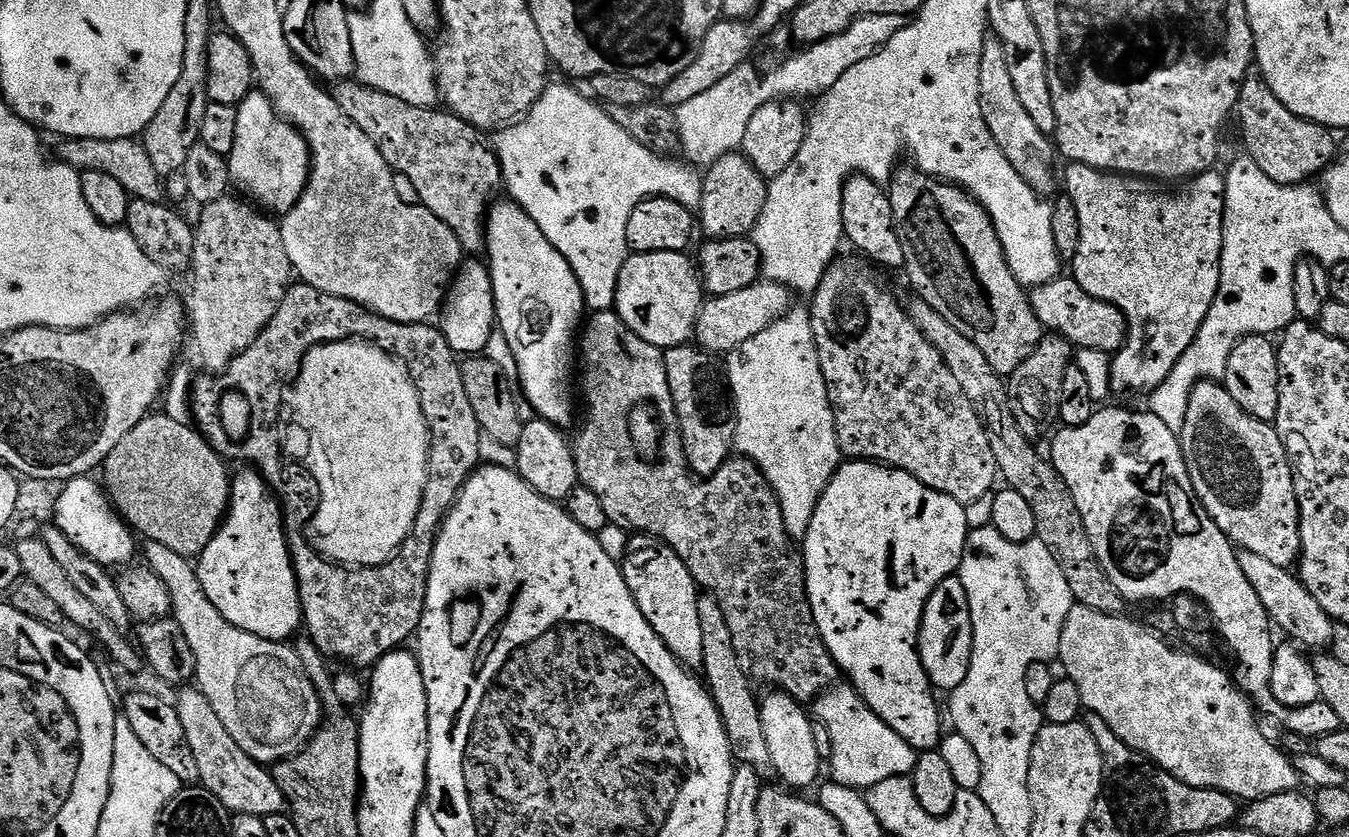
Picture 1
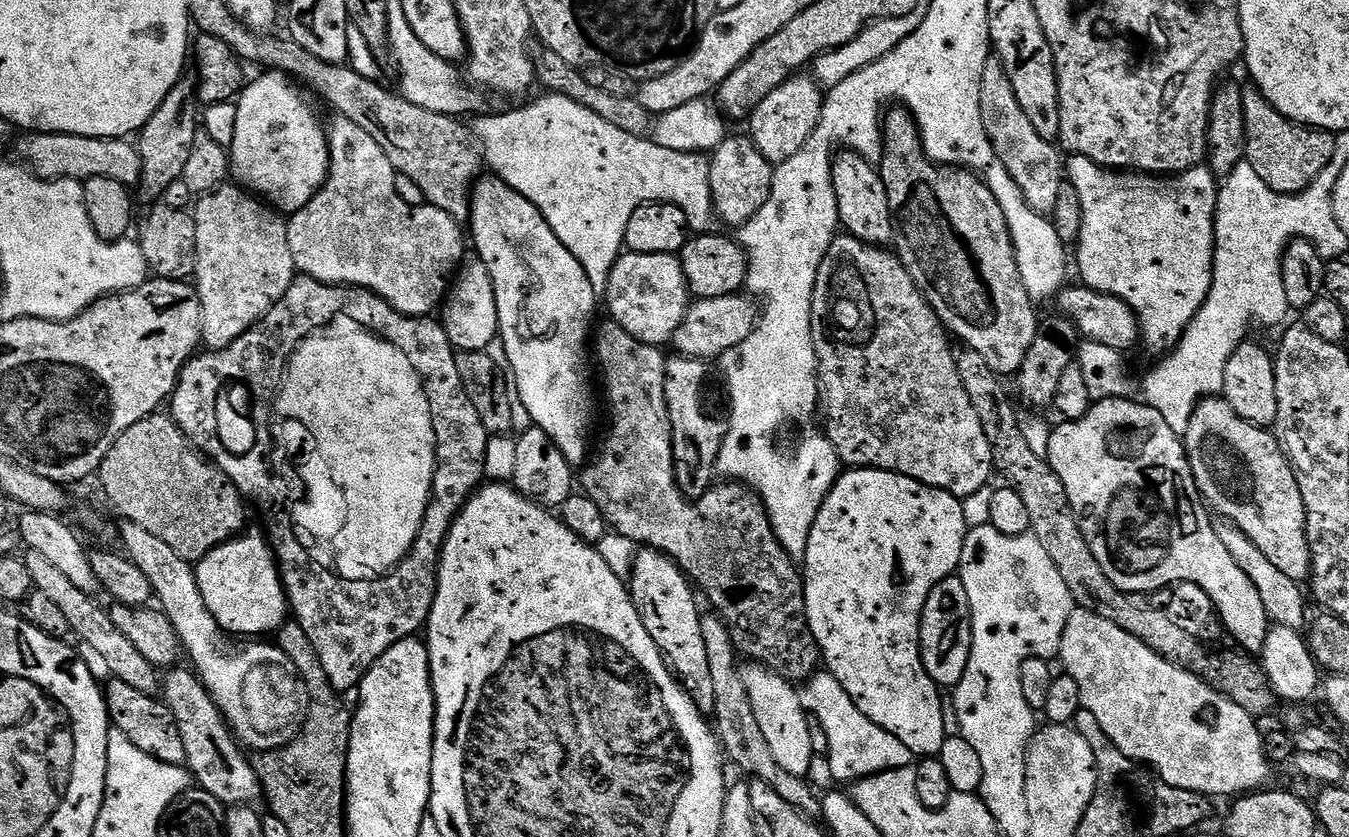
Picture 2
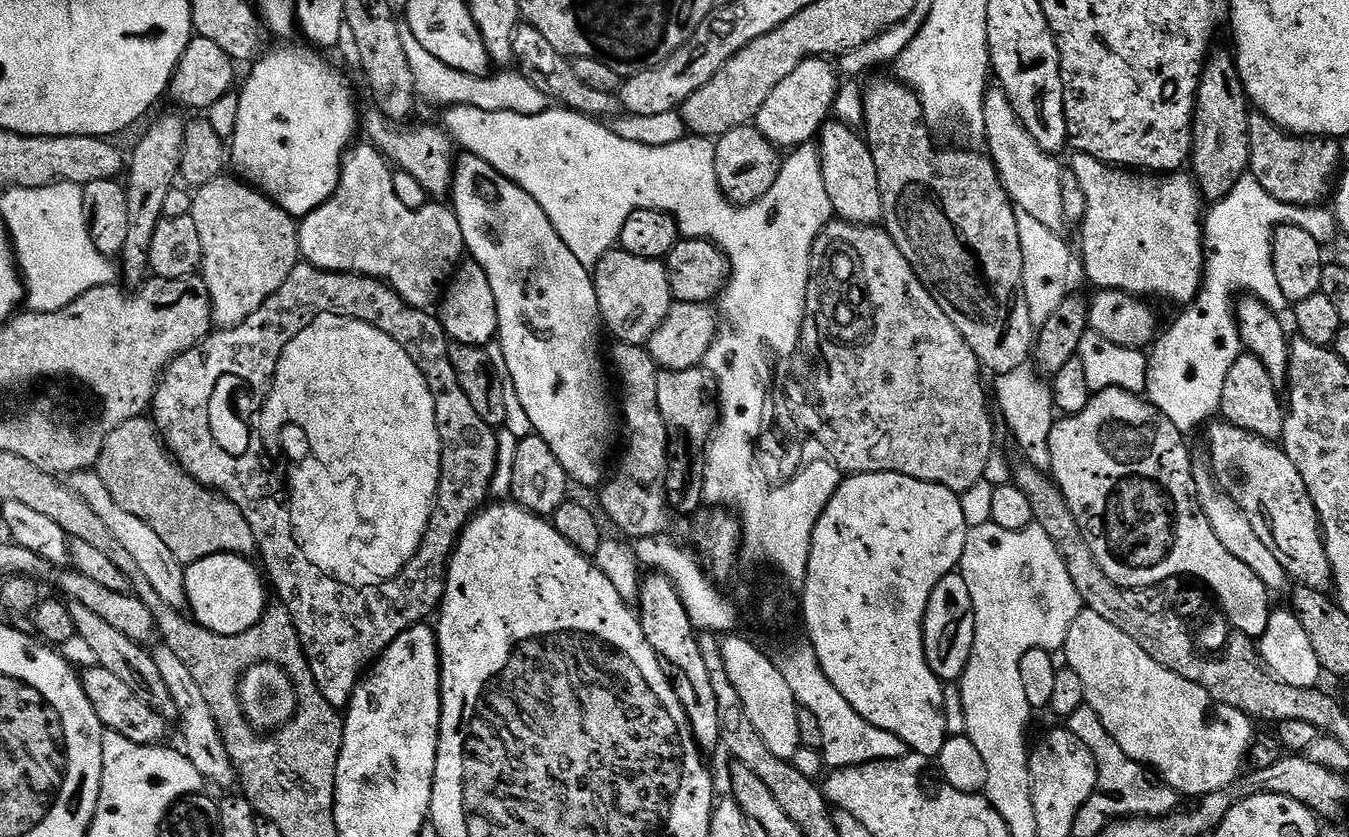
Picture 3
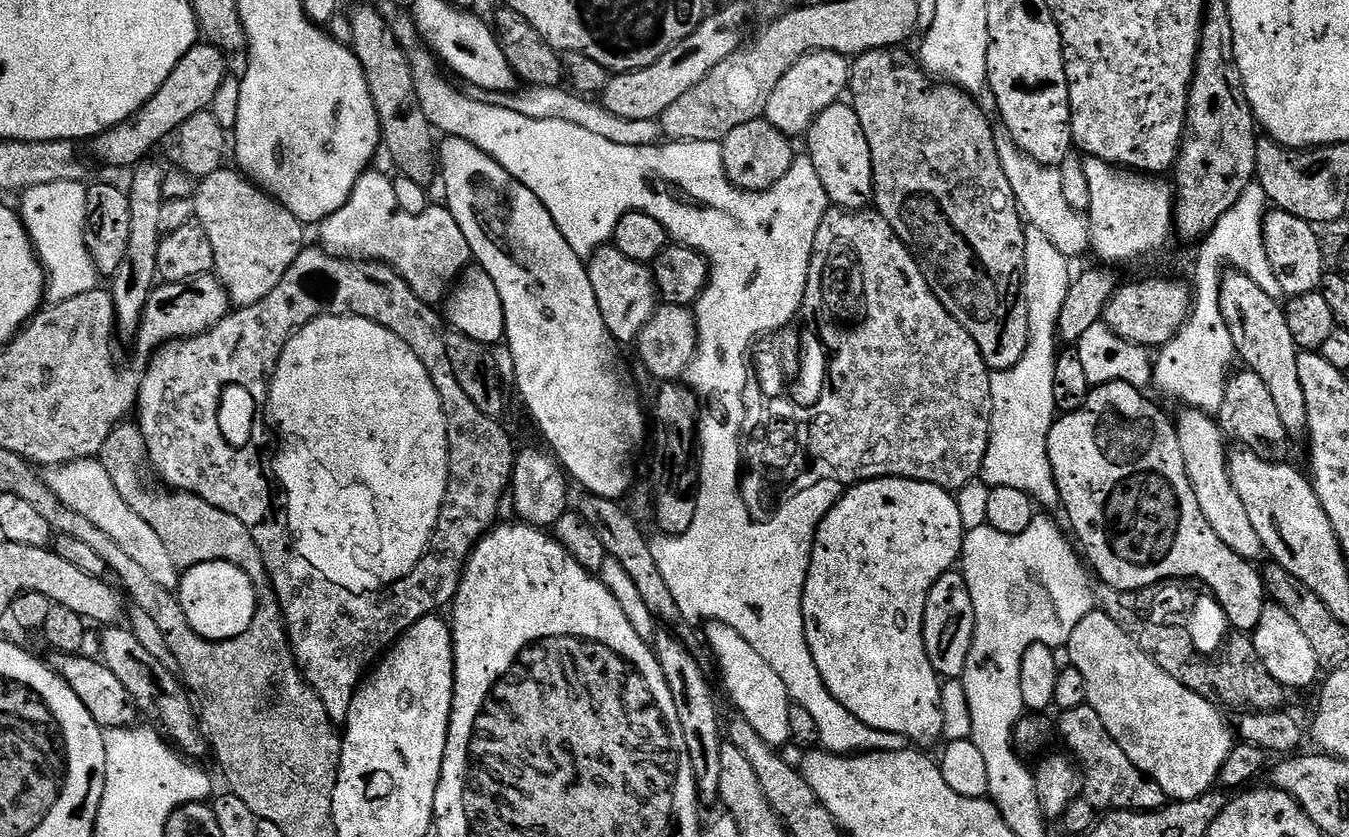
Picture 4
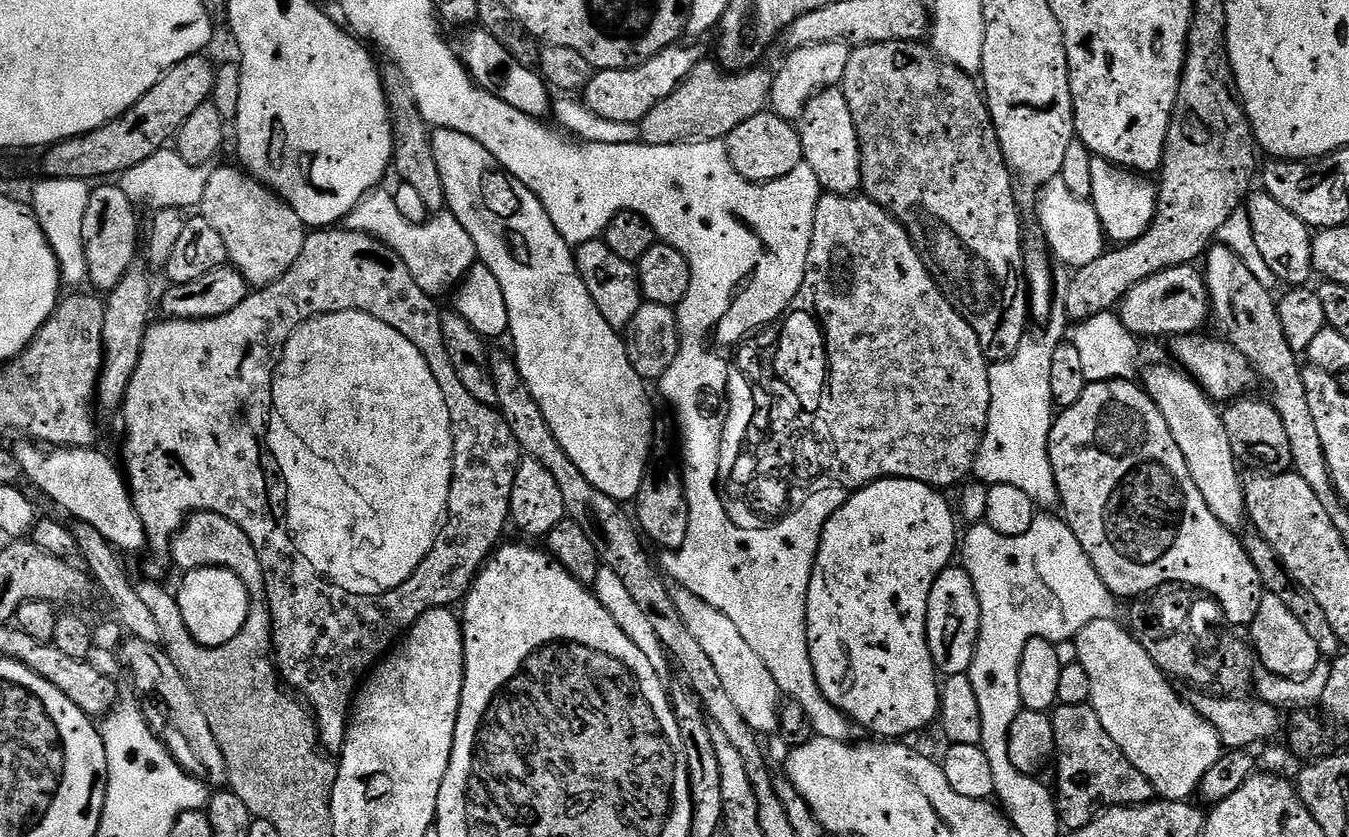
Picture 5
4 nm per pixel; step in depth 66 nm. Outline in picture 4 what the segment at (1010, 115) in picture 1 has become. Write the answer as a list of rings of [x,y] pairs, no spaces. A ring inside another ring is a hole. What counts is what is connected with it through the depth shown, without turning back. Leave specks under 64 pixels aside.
[[[1007,134],[997,135],[996,149],[1002,162],[1002,170],[1006,170],[1006,178],[1010,178],[1010,190],[1014,190],[1023,219],[1031,227],[1042,230],[1042,234],[1046,234],[1046,238],[1050,238],[1050,242],[1058,246],[1063,256],[1075,258],[1084,251],[1087,253],[1090,248],[1088,221],[1085,213],[1076,212],[1074,206],[1070,206],[1070,202],[1066,202],[1062,195],[1062,174],[1059,167],[1040,164],[1030,158],[1020,151],[1012,137]]]

